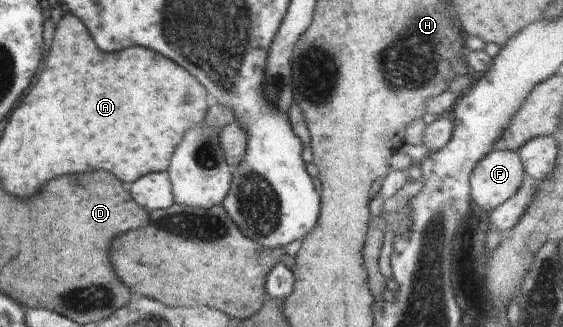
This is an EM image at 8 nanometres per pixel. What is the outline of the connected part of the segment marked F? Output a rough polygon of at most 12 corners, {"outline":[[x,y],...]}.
{"outline":[[494,149],[470,175],[489,213],[525,181],[519,154]]}

